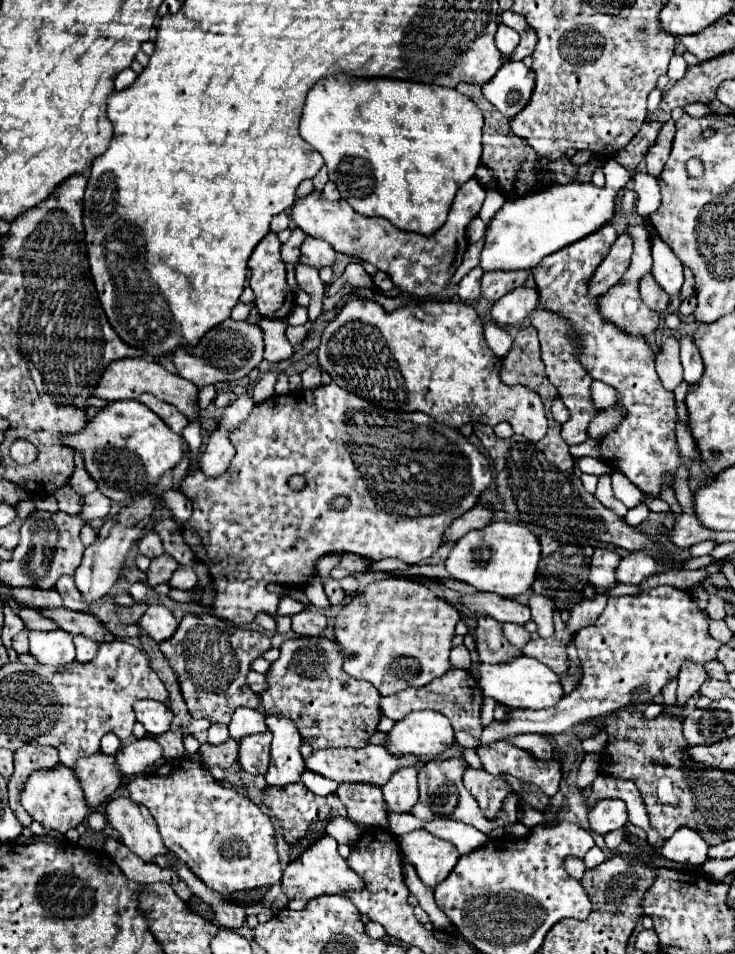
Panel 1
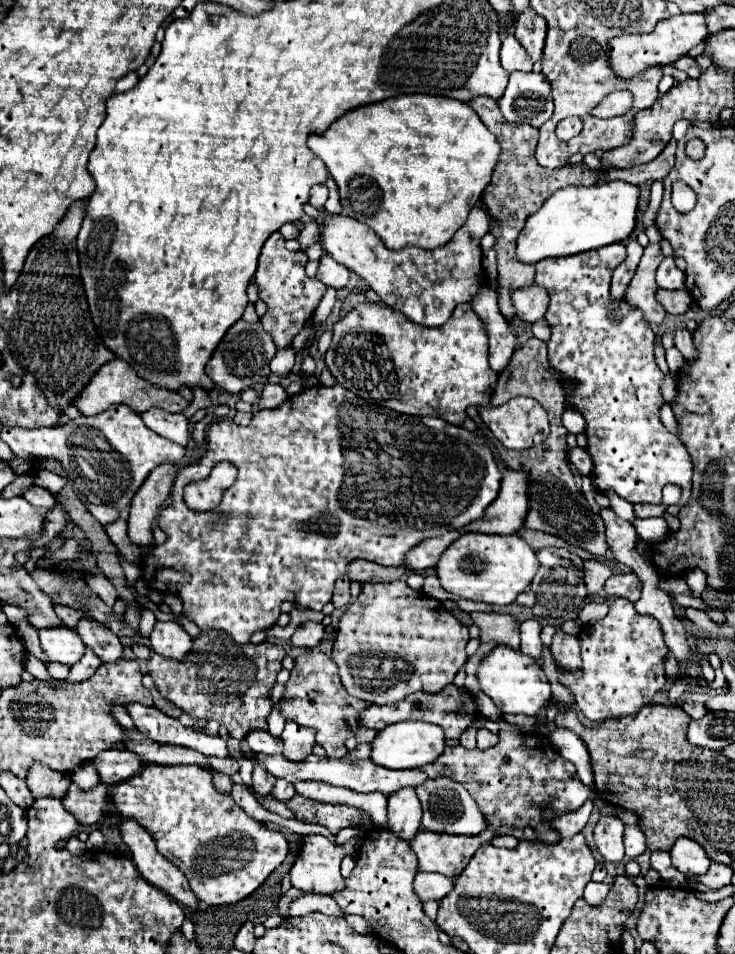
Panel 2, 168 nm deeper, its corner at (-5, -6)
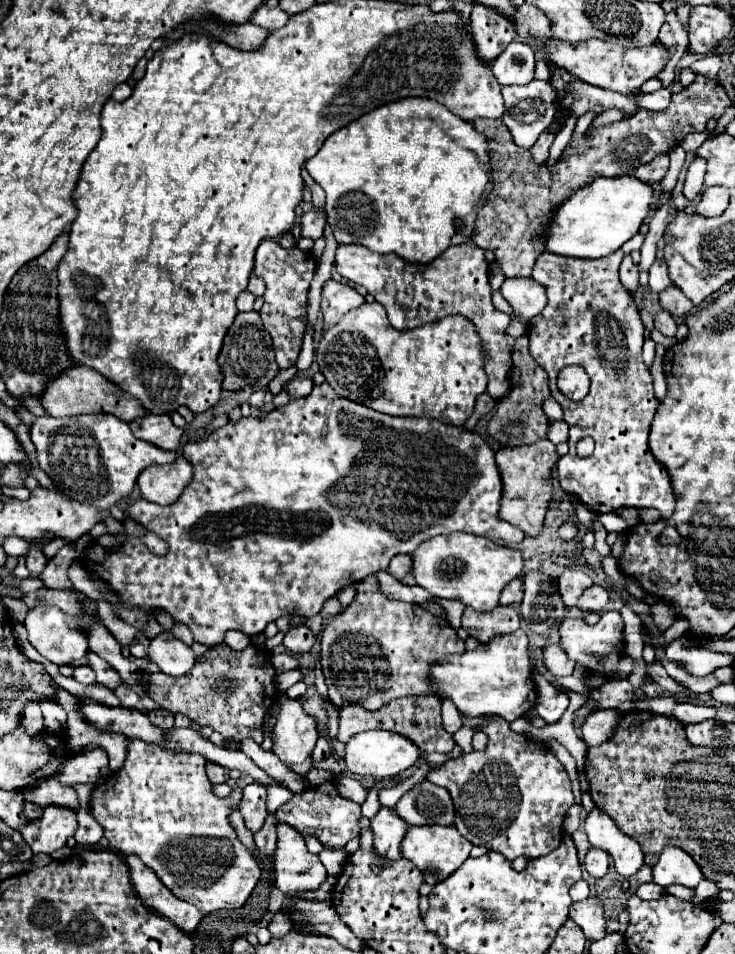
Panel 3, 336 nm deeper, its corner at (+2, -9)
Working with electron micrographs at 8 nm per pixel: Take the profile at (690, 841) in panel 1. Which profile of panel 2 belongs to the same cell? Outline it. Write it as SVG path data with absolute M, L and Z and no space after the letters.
M687 837L677 839L677 843L673 845L673 849L669 853L671 853L673 867L687 877L705 875L705 871L711 865L703 847L699 843L695 843L693 839L687 839Z

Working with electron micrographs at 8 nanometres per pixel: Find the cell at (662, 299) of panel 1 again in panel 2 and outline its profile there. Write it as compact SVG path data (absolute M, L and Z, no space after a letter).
M659 289L659 291L657 291L657 301L659 301L659 303L665 307L665 311L671 313L671 315L683 315L683 313L691 307L691 303L693 303L693 299L691 299L691 295L689 295L687 289L681 289L681 291Z

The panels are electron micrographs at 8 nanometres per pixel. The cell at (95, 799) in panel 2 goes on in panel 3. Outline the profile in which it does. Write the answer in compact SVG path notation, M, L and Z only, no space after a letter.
M46 806L44 814L36 822L28 822L20 834L34 854L52 854L66 846L66 840L78 830L76 810L64 806Z

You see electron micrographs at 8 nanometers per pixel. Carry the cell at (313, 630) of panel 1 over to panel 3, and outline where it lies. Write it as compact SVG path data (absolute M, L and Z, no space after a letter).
M296 626L296 628L290 628L284 636L284 646L290 650L290 652L296 652L296 654L304 654L308 652L316 642L316 636L312 634L312 630L308 626Z

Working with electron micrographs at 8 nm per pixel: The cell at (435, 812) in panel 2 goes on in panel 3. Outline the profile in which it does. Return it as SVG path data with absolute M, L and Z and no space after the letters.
M422 782L408 790L394 806L398 816L410 826L454 826L454 804L450 792L442 786Z

